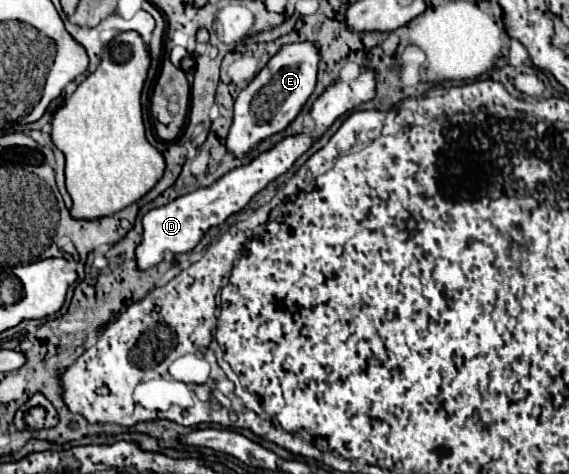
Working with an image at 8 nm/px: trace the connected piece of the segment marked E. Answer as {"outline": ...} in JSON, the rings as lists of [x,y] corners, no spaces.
{"outline":[[[310,42],[286,44],[276,56],[258,72],[258,76],[238,94],[234,104],[234,120],[228,132],[226,150],[234,158],[244,158],[262,140],[286,130],[300,114],[302,106],[310,98],[316,86],[318,50]]]}

